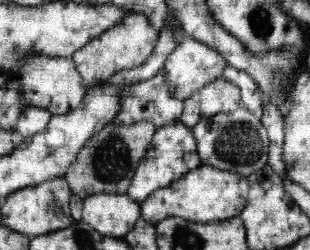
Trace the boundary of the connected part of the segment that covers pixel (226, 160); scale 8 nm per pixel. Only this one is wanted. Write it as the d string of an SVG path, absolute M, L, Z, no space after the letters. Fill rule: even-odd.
M244 106L231 113L202 118L191 129L200 160L204 165L248 177L250 174L261 173L262 168L268 163L270 139L266 136L266 127L262 124L261 116L255 115Z

